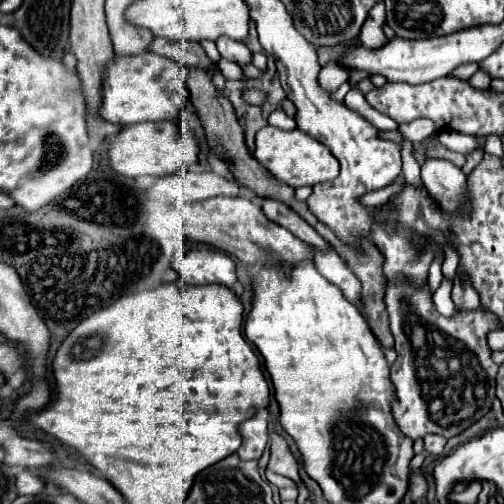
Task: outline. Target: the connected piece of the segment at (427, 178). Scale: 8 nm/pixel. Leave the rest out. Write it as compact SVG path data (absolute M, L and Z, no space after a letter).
M426 157L420 165L420 177L430 195L448 211L456 209L458 203L466 197L466 175L450 161L440 157Z

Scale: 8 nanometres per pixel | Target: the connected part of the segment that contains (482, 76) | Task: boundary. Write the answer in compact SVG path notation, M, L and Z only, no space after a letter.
M476 71L468 81L470 81L470 85L472 85L474 89L488 89L492 79L490 79L490 75L484 73L484 71Z

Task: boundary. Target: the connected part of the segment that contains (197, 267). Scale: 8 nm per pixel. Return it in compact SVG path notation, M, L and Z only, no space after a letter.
M190 251L172 261L172 269L176 269L180 279L186 285L226 285L234 287L236 273L234 263L224 253L210 251Z

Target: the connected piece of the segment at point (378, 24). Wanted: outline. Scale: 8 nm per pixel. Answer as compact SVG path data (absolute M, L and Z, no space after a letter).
M380 1L380 3L368 13L368 19L364 21L362 31L360 31L360 39L362 39L362 45L364 45L366 49L380 49L380 45L384 45L384 41L386 41L386 35L384 35L384 31L382 31L384 21L386 21L384 3Z

